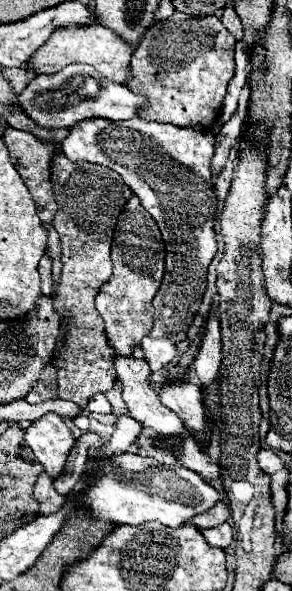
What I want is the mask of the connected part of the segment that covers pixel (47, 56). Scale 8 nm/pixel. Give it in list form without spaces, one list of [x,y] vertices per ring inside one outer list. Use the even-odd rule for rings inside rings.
[[[87,24],[87,26],[63,26],[63,28],[55,28],[51,38],[39,46],[29,60],[25,62],[27,68],[31,68],[37,74],[55,74],[59,72],[63,66],[71,64],[71,62],[79,62],[79,64],[91,64],[93,68],[97,68],[99,74],[103,74],[105,78],[125,84],[127,76],[129,76],[129,60],[131,60],[133,48],[123,42],[115,32],[111,32],[109,28],[103,28],[99,24]]]

